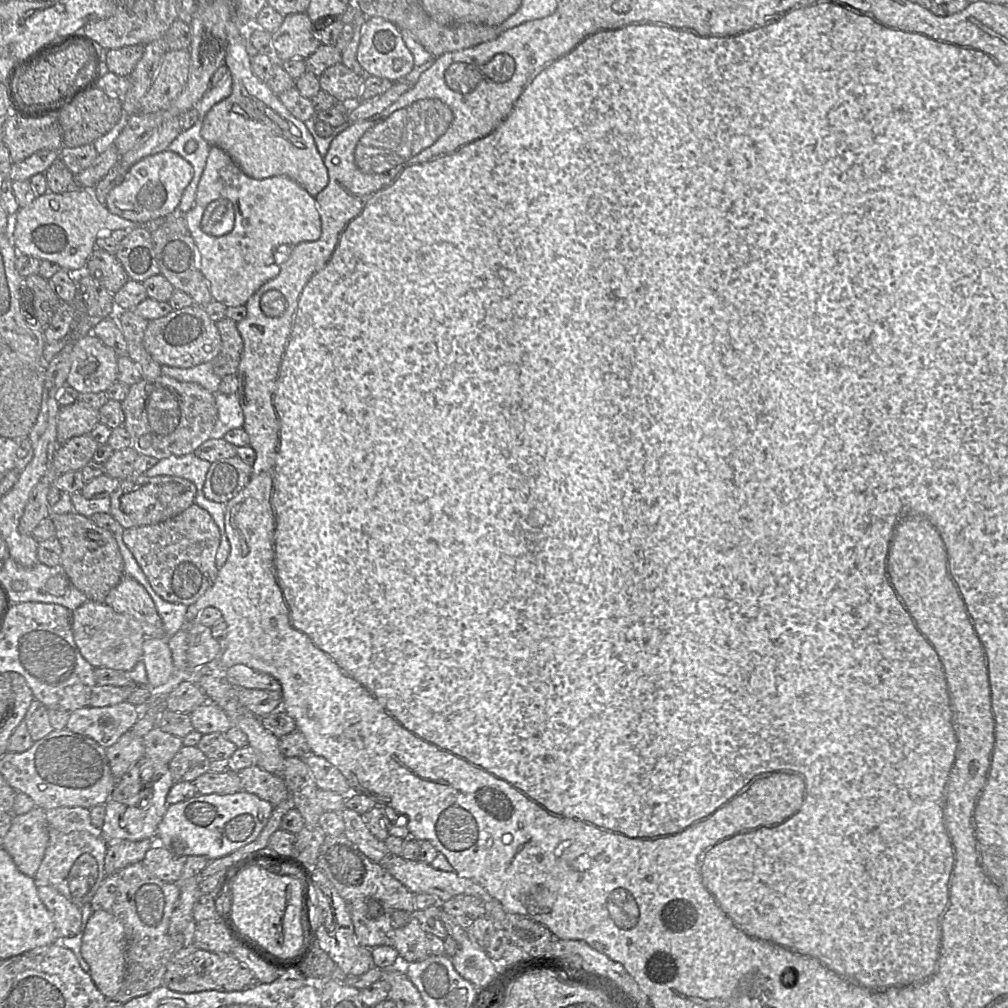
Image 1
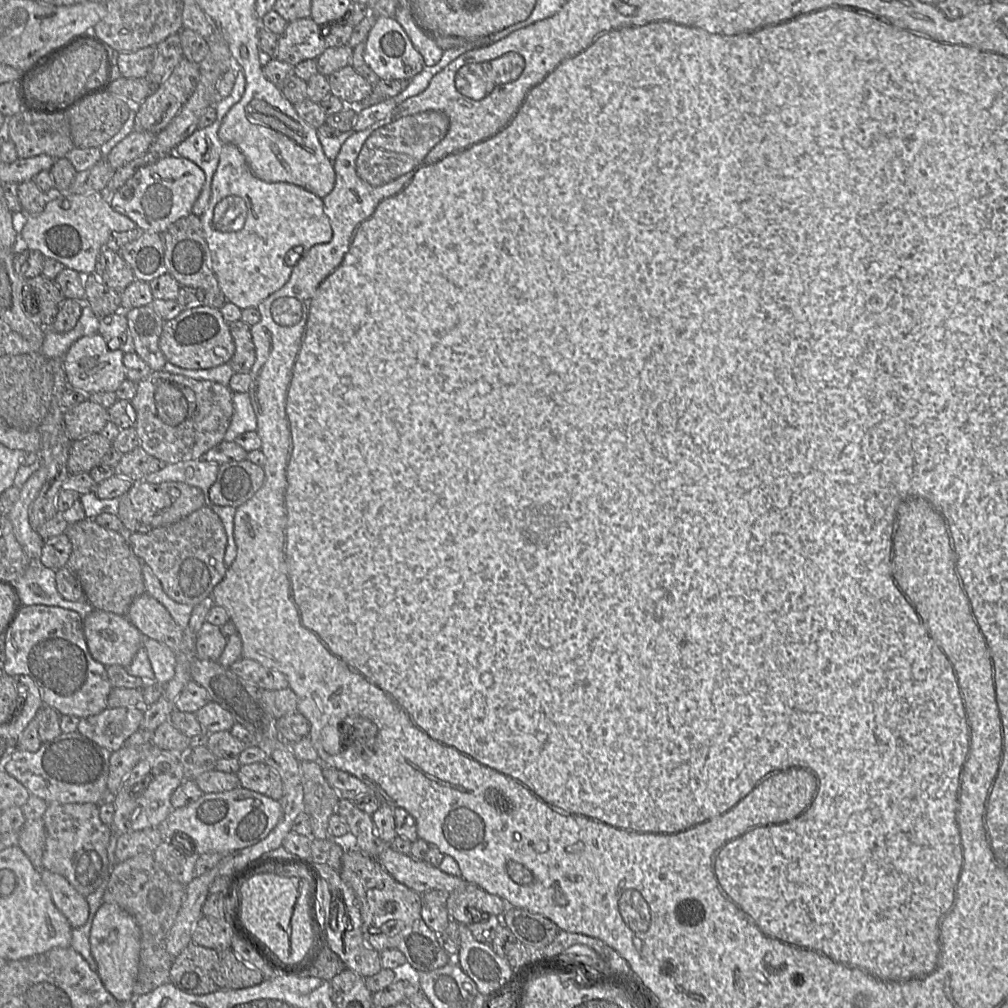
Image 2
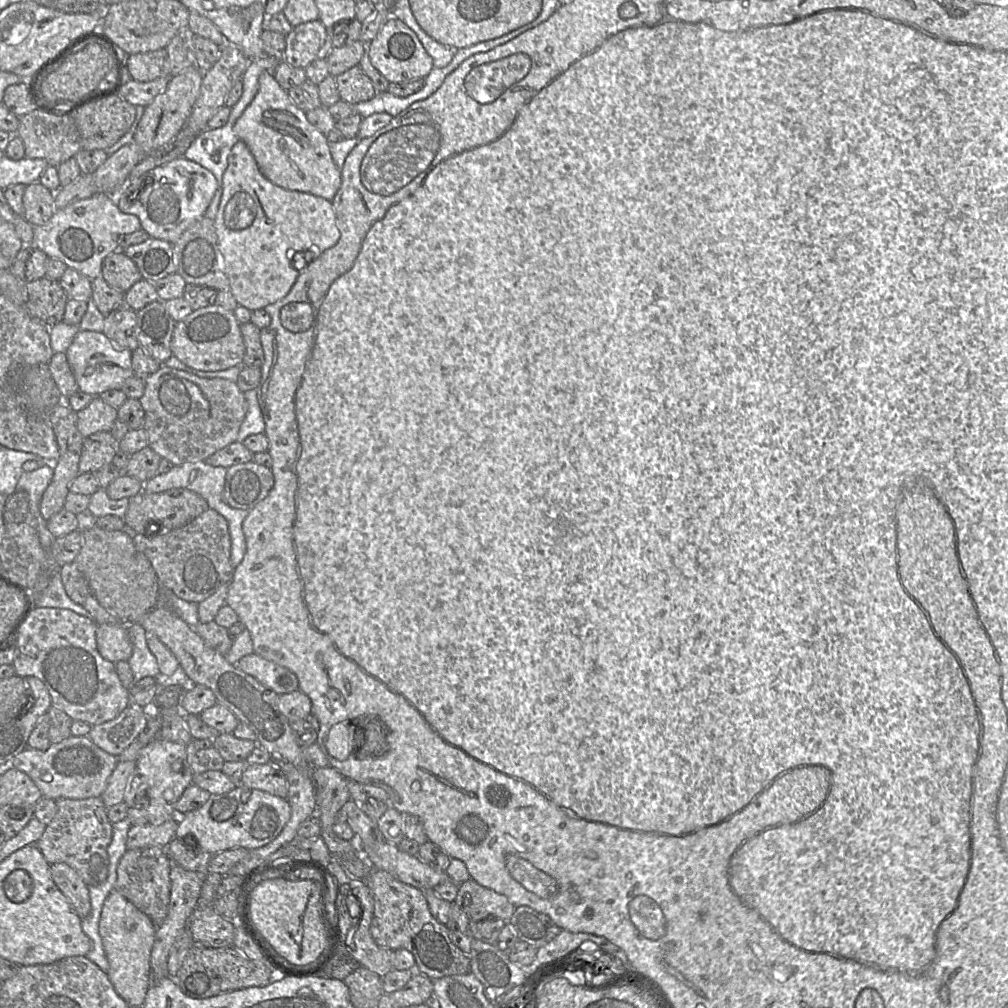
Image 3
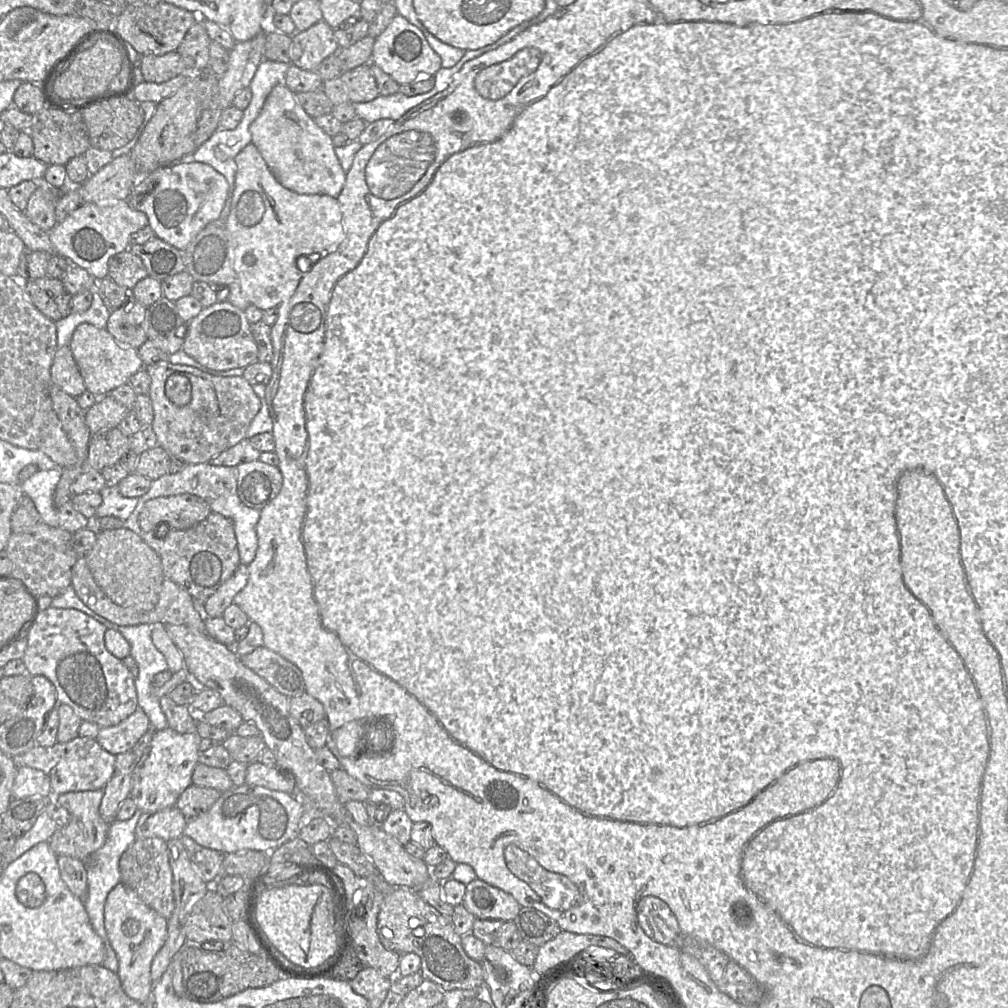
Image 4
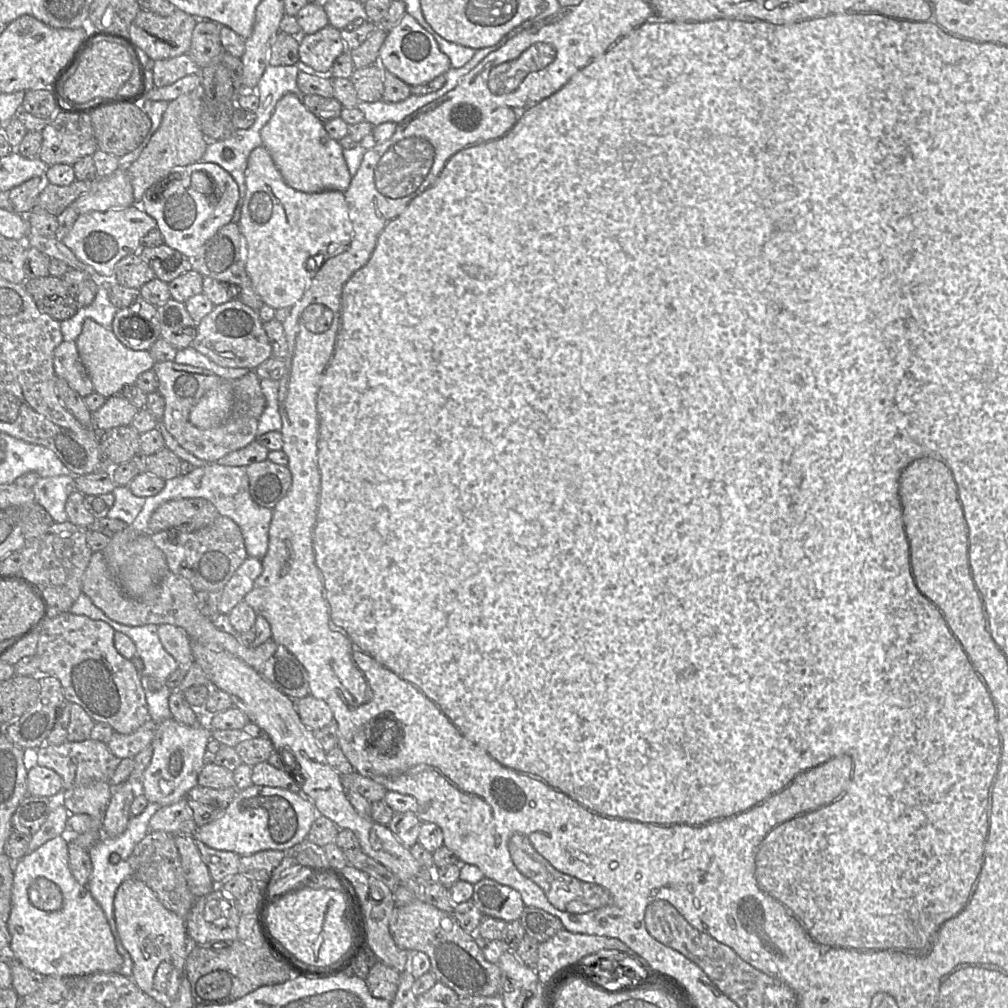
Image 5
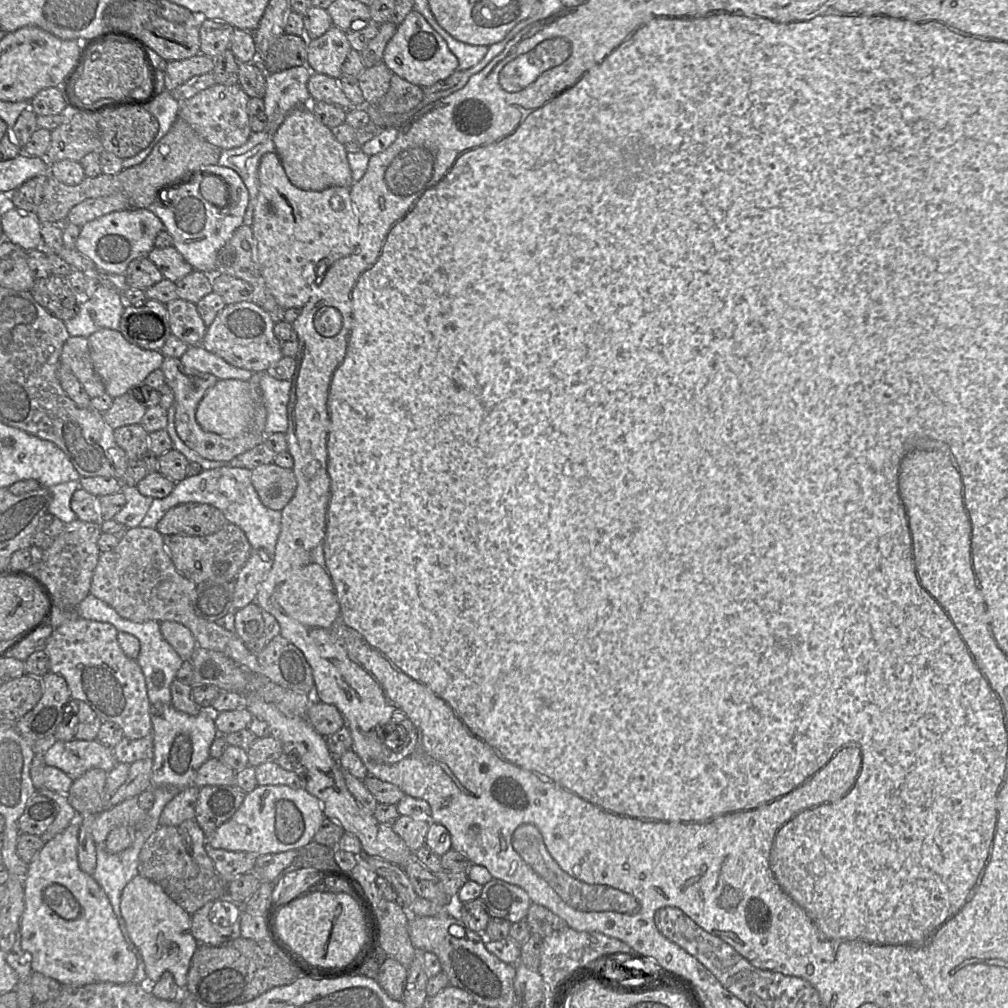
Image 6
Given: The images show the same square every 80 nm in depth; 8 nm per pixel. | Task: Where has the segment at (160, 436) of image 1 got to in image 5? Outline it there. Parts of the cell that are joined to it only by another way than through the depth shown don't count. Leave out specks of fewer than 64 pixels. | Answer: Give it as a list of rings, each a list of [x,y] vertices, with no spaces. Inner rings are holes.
[[[175,361],[155,363],[152,370],[158,378],[157,392],[165,401],[164,414],[161,425],[175,438],[181,447],[206,462],[216,462],[223,456],[246,447],[257,440],[256,432],[260,416],[265,407],[266,400],[261,390],[260,379],[250,370],[247,375],[235,380],[223,379],[209,370]],[[222,381],[230,381],[234,397],[232,412],[227,420],[220,426],[201,429],[190,422],[190,412],[201,398]]]

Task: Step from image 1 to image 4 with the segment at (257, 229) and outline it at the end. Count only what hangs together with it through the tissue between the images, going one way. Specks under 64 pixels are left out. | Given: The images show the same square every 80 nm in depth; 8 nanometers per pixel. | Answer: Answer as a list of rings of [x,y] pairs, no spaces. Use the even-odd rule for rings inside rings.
[[[250,143],[235,157],[237,171],[226,227],[233,250],[233,267],[245,299],[267,310],[277,308],[295,293],[302,276],[324,253],[345,239],[337,198],[299,194],[278,182],[257,147]]]

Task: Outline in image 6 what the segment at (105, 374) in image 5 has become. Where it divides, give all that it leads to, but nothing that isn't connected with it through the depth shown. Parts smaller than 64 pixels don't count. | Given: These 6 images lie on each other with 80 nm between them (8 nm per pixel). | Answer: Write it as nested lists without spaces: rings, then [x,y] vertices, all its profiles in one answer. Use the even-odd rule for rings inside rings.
[[[103,328],[87,339],[94,370],[102,379],[106,394],[112,398],[119,397],[142,384],[151,372],[160,369],[164,361],[160,351],[142,349],[130,343],[119,330]]]

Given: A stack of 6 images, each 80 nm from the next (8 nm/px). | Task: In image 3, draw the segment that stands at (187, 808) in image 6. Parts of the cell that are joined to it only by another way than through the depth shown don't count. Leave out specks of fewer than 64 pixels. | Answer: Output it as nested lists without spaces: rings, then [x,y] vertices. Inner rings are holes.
[[[178,816],[169,818],[160,824],[132,825],[128,830],[126,848],[137,849],[149,846],[165,848],[176,838]]]

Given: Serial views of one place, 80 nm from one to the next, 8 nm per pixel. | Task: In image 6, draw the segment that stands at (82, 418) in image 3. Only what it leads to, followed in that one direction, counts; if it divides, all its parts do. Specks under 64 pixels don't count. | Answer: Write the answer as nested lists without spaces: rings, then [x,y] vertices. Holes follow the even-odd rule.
[[[130,393],[113,399],[110,409],[102,413],[104,421],[116,429],[130,424],[138,424],[147,407],[140,404]]]

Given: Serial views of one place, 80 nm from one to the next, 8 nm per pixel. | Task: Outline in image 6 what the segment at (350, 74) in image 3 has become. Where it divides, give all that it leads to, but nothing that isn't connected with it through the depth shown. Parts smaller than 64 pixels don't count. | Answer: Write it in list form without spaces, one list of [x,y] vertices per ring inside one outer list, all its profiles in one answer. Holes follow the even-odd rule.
[[[381,62],[373,67],[366,68],[357,77],[366,104],[377,105],[380,99],[387,93],[393,74],[394,73]]]

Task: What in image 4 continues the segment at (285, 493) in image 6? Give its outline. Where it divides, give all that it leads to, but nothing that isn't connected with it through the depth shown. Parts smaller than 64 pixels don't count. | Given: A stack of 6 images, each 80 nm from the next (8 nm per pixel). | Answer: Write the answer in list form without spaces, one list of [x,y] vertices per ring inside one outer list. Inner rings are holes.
[[[255,460],[236,468],[238,497],[250,508],[261,510],[281,489],[283,477],[276,466]]]

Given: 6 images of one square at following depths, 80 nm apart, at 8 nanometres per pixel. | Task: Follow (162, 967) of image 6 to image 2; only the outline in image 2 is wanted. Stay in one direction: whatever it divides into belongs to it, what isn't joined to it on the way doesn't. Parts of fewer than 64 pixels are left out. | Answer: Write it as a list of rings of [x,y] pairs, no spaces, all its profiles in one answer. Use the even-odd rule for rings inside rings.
[[[103,902],[98,908],[90,930],[91,954],[97,964],[97,973],[109,993],[118,1001],[133,1001],[133,986],[138,974],[141,931],[134,917],[114,903]]]

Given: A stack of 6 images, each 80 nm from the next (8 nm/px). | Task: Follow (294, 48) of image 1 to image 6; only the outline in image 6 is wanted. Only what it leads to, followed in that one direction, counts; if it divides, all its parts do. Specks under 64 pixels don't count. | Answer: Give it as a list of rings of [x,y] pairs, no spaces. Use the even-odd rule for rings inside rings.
[[[332,26],[322,36],[307,41],[307,67],[338,80],[342,76],[342,65],[351,50],[345,33]]]

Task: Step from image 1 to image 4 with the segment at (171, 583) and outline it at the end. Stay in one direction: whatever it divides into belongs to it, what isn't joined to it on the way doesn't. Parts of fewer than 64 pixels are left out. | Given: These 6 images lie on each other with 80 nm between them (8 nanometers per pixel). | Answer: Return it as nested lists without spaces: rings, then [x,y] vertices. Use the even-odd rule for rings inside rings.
[[[214,511],[193,527],[173,531],[162,538],[152,533],[139,535],[159,555],[164,577],[187,591],[194,600],[214,594],[241,564],[232,521]]]

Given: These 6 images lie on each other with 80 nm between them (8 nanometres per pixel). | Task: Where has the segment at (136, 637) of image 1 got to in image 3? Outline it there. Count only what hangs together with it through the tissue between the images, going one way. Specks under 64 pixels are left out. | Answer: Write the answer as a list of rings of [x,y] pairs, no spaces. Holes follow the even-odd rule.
[[[98,624],[96,642],[100,655],[110,662],[128,661],[131,657],[133,646],[127,624]]]

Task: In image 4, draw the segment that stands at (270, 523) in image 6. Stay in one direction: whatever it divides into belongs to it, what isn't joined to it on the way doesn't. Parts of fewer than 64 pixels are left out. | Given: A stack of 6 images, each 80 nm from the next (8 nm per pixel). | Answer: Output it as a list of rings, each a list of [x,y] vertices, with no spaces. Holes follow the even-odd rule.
[[[209,463],[186,464],[185,467],[176,473],[168,473],[158,479],[152,480],[151,487],[146,494],[139,497],[138,504],[132,514],[124,521],[125,528],[136,534],[142,534],[138,522],[138,516],[144,504],[156,497],[171,496],[178,494],[194,494],[204,499],[212,511],[222,514],[230,519],[234,526],[237,547],[240,556],[240,563],[248,565],[256,555],[258,548],[258,538],[256,525],[260,518],[260,510],[244,505],[237,494],[237,468],[232,466],[218,466]]]

